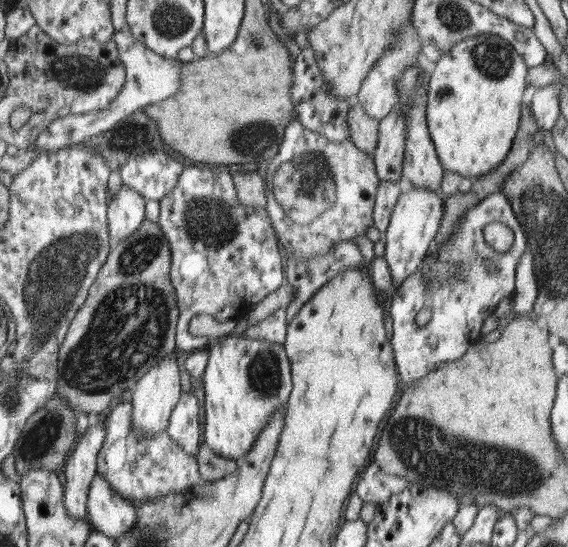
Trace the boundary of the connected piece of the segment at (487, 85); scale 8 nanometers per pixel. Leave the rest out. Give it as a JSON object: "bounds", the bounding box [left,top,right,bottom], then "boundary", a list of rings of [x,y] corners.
{"bounds":[426,35,527,181],"boundary":[[[471,35],[456,43],[443,58],[436,61],[426,85],[426,125],[442,169],[475,181],[503,164],[519,132],[521,101],[525,93],[527,67],[524,58],[508,40],[499,35]]]}

